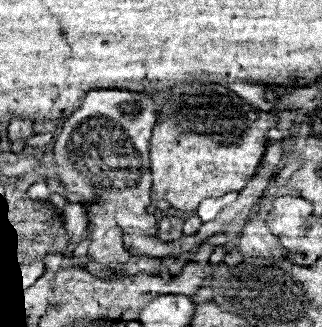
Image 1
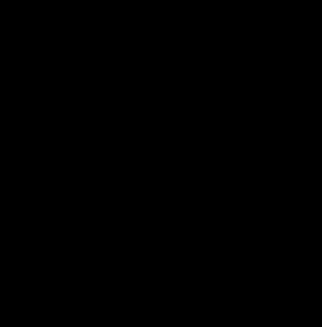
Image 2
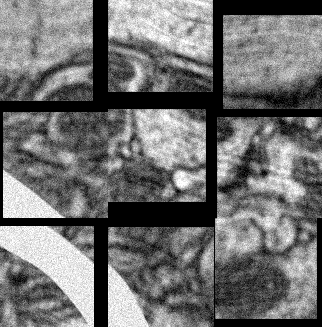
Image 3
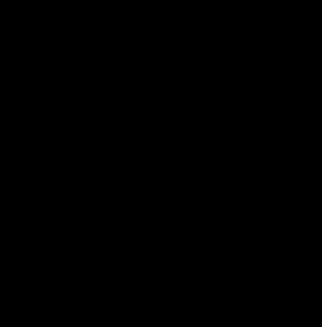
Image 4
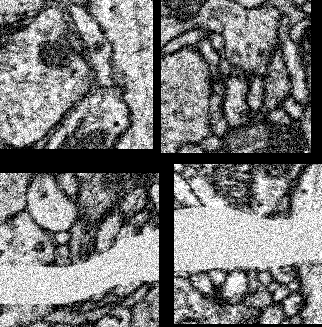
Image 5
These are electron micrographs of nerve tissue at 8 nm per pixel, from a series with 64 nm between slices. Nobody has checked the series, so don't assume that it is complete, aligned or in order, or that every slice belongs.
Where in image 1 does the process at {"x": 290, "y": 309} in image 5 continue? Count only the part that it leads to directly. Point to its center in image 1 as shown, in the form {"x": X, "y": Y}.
{"x": 20, "y": 130}

